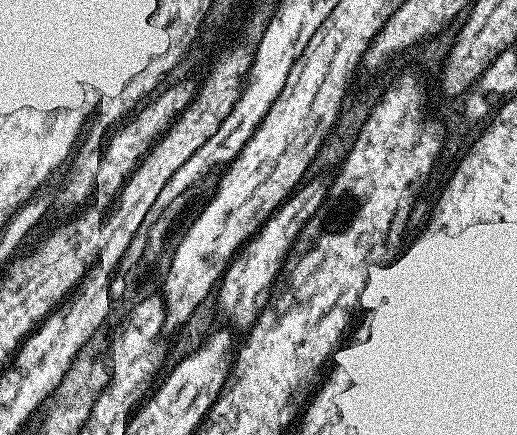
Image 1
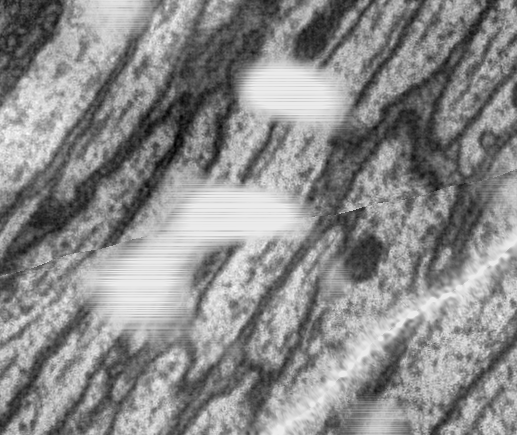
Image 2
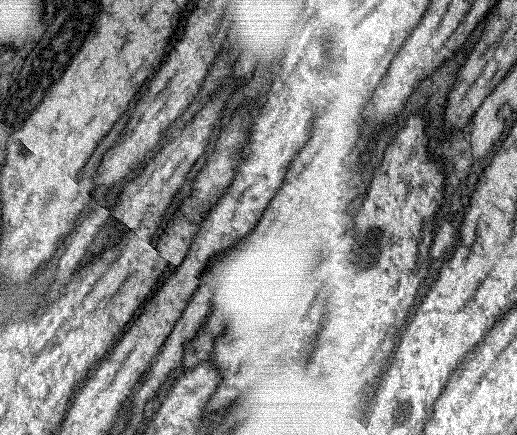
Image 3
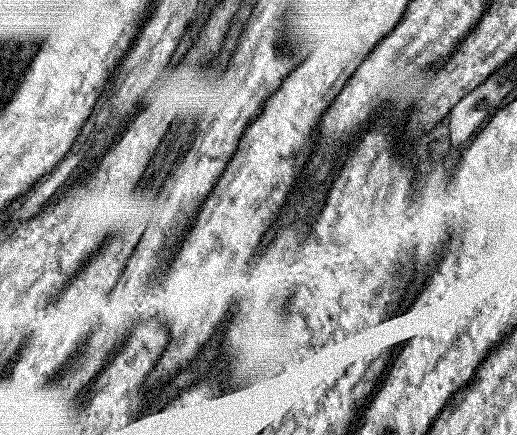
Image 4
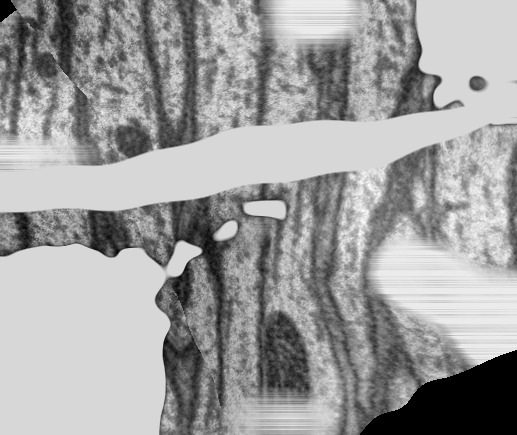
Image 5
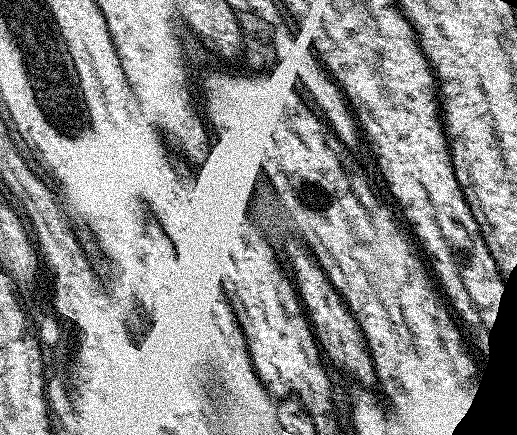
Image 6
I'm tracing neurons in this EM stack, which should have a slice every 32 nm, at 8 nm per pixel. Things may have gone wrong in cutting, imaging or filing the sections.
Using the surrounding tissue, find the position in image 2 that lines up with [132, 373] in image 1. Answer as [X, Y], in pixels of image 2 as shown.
[155, 420]

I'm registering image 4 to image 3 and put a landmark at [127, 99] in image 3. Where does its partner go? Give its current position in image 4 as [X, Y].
[101, 81]

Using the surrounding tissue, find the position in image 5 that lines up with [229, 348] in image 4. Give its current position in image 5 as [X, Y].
[175, 19]

